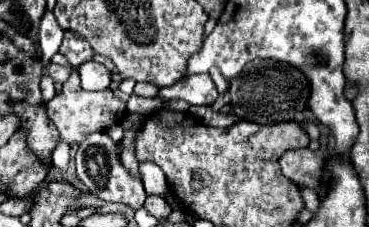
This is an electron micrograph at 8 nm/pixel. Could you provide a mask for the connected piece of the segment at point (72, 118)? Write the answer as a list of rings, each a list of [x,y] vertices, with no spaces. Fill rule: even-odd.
[[[75,70],[71,72],[71,78],[63,84],[63,92],[61,96],[55,96],[49,104],[47,104],[47,116],[53,120],[53,124],[57,126],[57,130],[61,132],[61,140],[65,140],[67,144],[79,144],[83,142],[89,134],[93,132],[103,132],[107,130],[111,124],[121,122],[125,116],[125,102],[121,102],[119,98],[113,96],[111,90],[103,90],[103,92],[85,92],[79,86],[79,74],[75,74]]]

